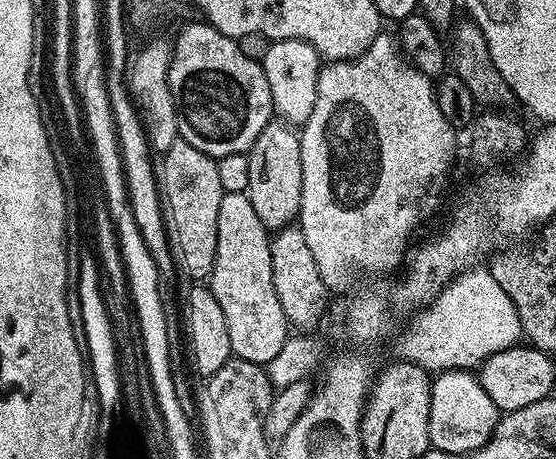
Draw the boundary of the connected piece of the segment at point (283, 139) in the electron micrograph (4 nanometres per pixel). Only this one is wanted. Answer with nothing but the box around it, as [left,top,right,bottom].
[245,119,302,230]

